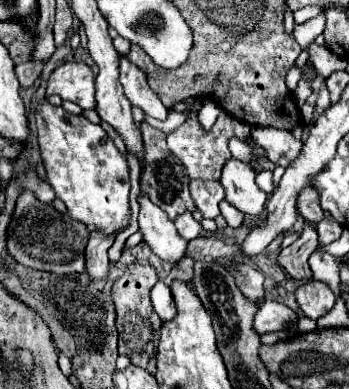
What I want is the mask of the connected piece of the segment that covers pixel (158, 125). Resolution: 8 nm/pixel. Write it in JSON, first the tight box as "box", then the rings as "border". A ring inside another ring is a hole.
{"box":[145,109,192,135],"border":[[[184,109],[184,111],[170,111],[164,122],[145,115],[145,121],[156,129],[164,129],[164,133],[167,135],[180,125],[180,121],[182,121],[182,123],[186,121],[186,117],[190,115],[190,111],[192,111],[192,109]]]}

